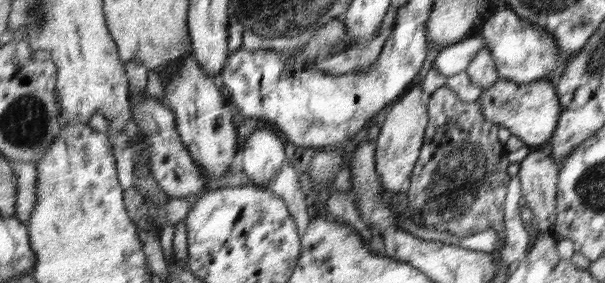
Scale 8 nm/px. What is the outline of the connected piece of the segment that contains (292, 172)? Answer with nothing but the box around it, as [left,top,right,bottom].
[267,161,310,237]

